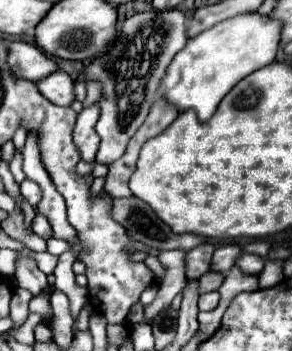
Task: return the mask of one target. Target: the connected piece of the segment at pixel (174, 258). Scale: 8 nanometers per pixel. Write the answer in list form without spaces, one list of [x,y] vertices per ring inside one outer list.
[[[161,250],[157,254],[161,266],[165,268],[165,274],[159,282],[159,292],[157,298],[153,300],[151,306],[145,308],[145,316],[153,318],[157,316],[165,306],[173,302],[173,298],[185,288],[187,276],[185,276],[185,252],[181,250]]]

